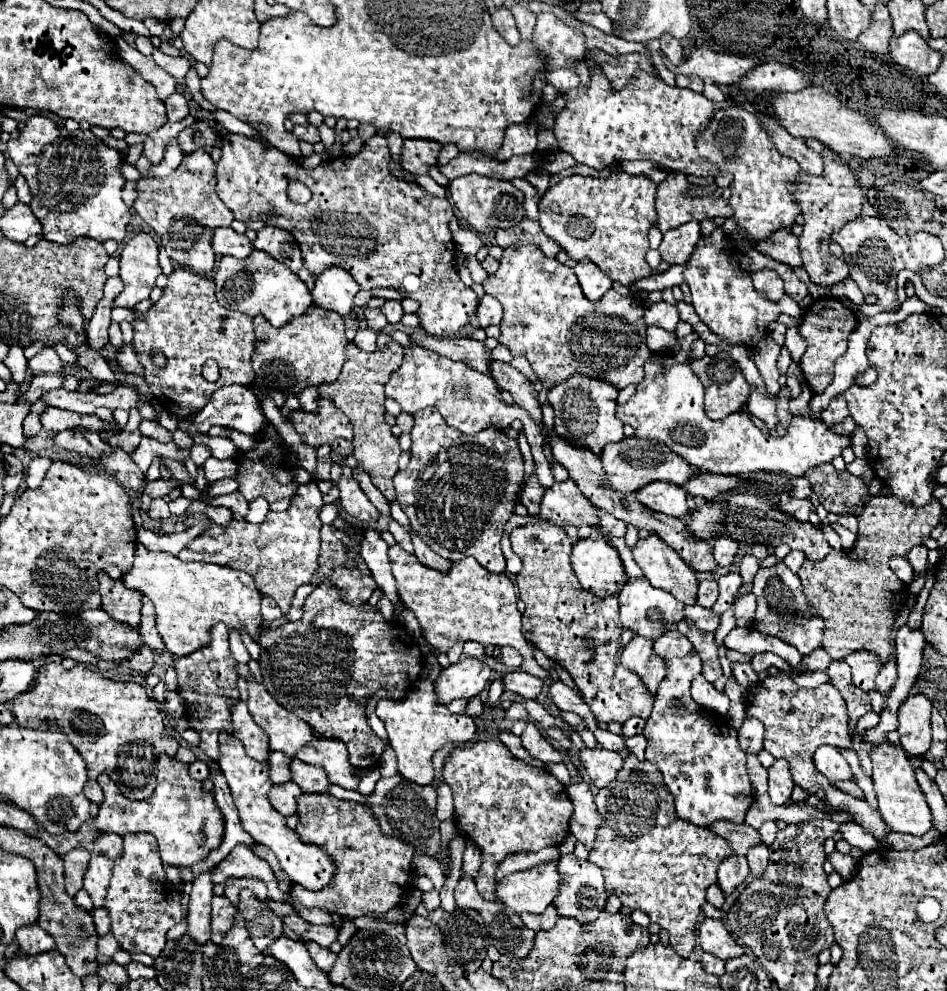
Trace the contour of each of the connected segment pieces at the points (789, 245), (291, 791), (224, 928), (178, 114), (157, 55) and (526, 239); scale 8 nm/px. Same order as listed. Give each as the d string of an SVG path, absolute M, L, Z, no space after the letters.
M777 229L777 233L757 243L757 251L771 255L775 261L781 261L789 267L801 267L799 239L791 233L791 229Z
M293 781L289 783L283 783L283 785L273 785L271 787L271 793L269 793L269 799L273 803L273 807L283 815L283 817L289 817L297 811L297 799L301 795L301 787Z
M213 897L213 913L211 913L211 941L213 943L221 943L221 939L225 937L225 933L229 931L229 927L233 925L233 917L235 917L235 907L229 903L227 897Z
M173 93L173 95L165 101L165 107L167 107L167 119L169 119L169 121L181 121L181 119L185 119L187 113L189 113L187 99L185 99L181 93Z
M159 47L153 49L153 55L151 55L151 57L153 57L155 63L159 63L161 67L165 67L165 69L175 77L177 85L181 85L181 83L185 81L185 73L187 73L187 69L189 69L189 61L187 61L187 59L165 55L165 53L161 53Z
M527 217L511 229L497 229L495 239L501 249L505 249L513 243L527 243L527 245L535 245L537 249L541 249L547 257L555 257L561 251L561 247L543 233L539 221L533 221Z

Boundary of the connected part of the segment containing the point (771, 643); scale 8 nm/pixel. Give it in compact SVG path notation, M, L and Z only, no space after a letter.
M735 627L723 641L723 645L727 649L745 653L745 655L757 655L757 653L775 653L779 657L783 657L789 665L799 665L801 663L801 653L797 649L793 649L793 645L777 639L777 637L769 637L763 633L757 633L753 627Z

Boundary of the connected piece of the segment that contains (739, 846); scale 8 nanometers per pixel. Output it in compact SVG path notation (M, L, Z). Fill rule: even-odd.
M717 821L715 825L711 825L711 829L713 829L713 833L719 833L721 837L725 837L731 843L733 851L737 855L743 855L743 857L747 855L747 851L753 845L763 843L759 831L753 829L751 825L745 825L745 823L743 825L733 825L729 821Z

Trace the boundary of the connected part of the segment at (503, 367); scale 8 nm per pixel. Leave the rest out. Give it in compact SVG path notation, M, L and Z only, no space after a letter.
M489 359L489 365L491 365L489 373L495 379L495 383L499 385L499 389L511 393L515 403L519 407L523 407L533 417L533 421L537 425L541 425L543 431L545 431L545 425L541 421L541 407L539 407L533 383L527 377L523 377L517 369L513 369L509 363L501 363L501 361Z

